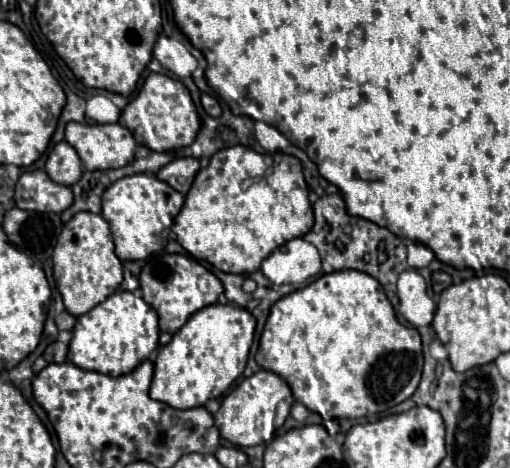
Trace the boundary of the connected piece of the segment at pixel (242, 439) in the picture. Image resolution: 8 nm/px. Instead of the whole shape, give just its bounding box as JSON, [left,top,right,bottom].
[215,369,294,447]

